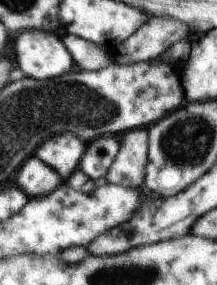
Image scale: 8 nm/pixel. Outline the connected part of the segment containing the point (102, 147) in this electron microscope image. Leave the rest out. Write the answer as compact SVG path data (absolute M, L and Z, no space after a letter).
M103 136L95 142L86 144L86 150L81 158L79 170L85 172L89 178L105 177L114 164L120 148L120 142L115 136Z

